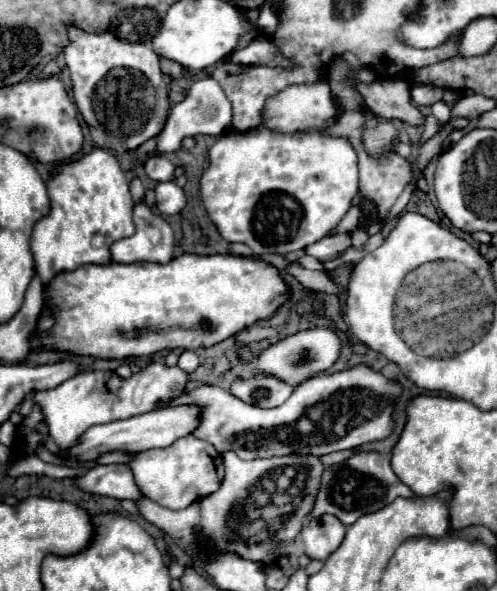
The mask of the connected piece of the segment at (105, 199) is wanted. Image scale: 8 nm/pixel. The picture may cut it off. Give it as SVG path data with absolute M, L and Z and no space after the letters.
M95 146L81 160L61 164L47 180L47 192L51 198L51 212L35 224L31 236L35 268L45 286L63 270L75 270L81 264L109 264L109 246L135 232L129 182L115 154L109 150Z

